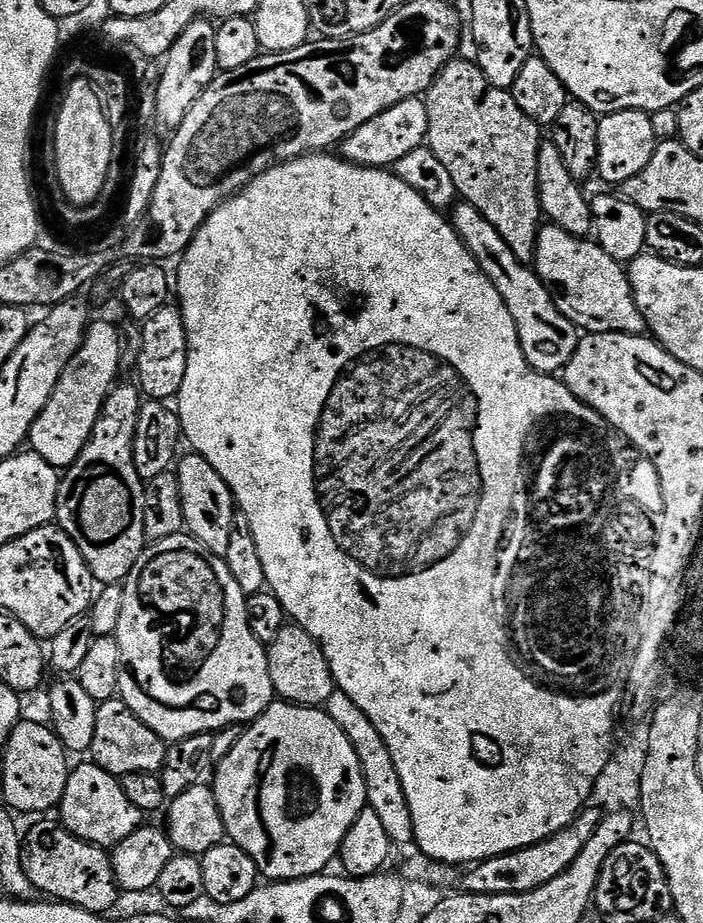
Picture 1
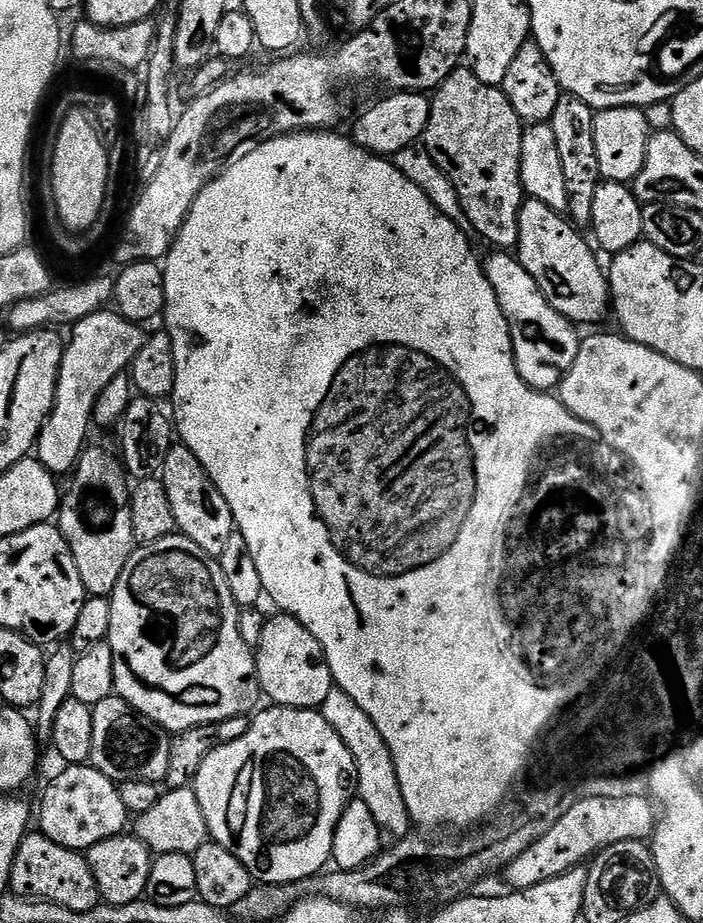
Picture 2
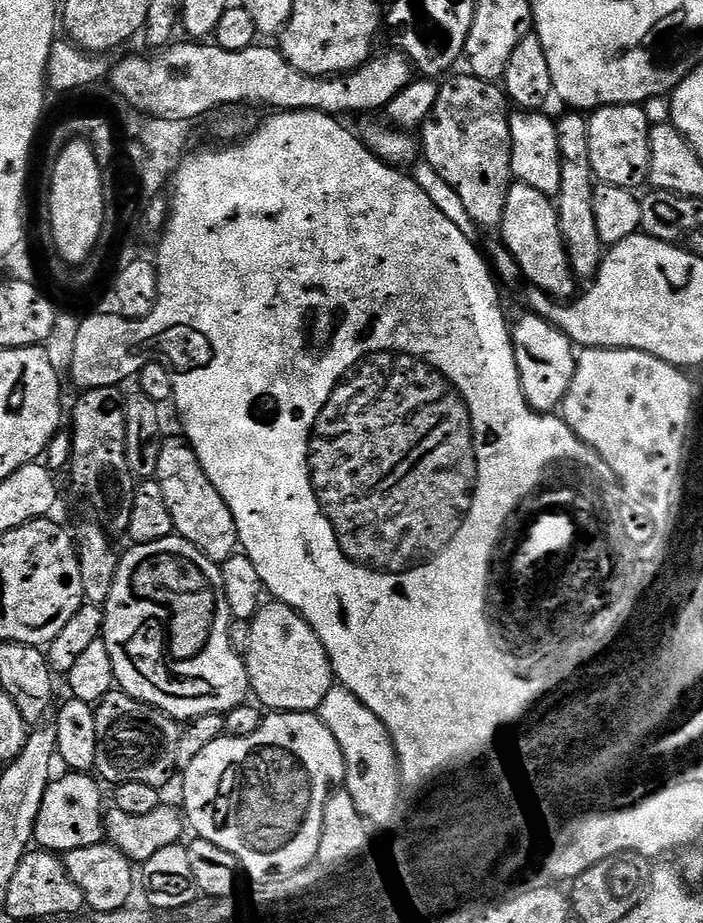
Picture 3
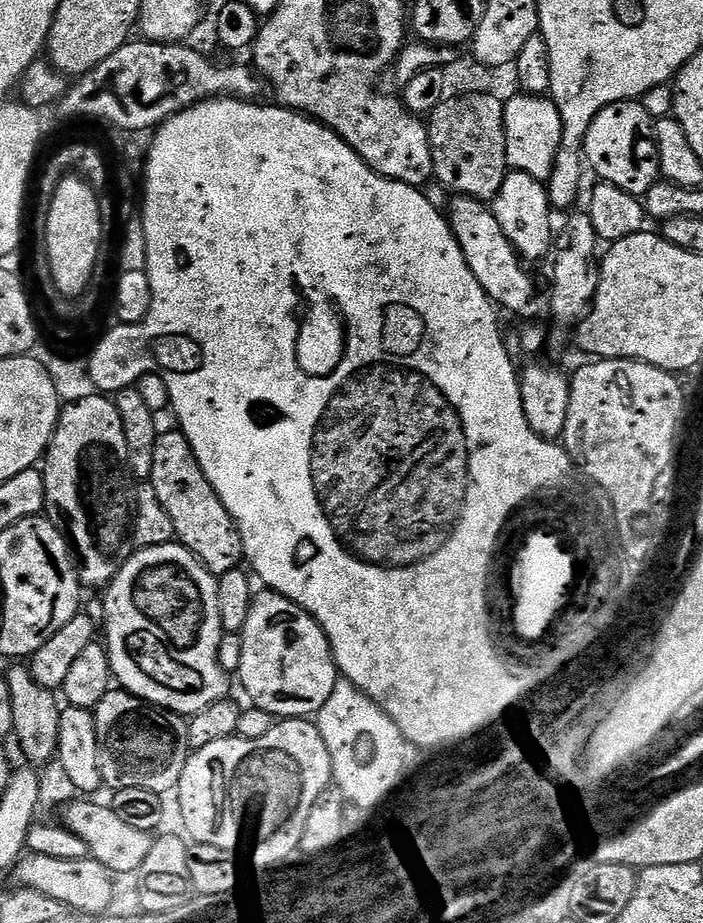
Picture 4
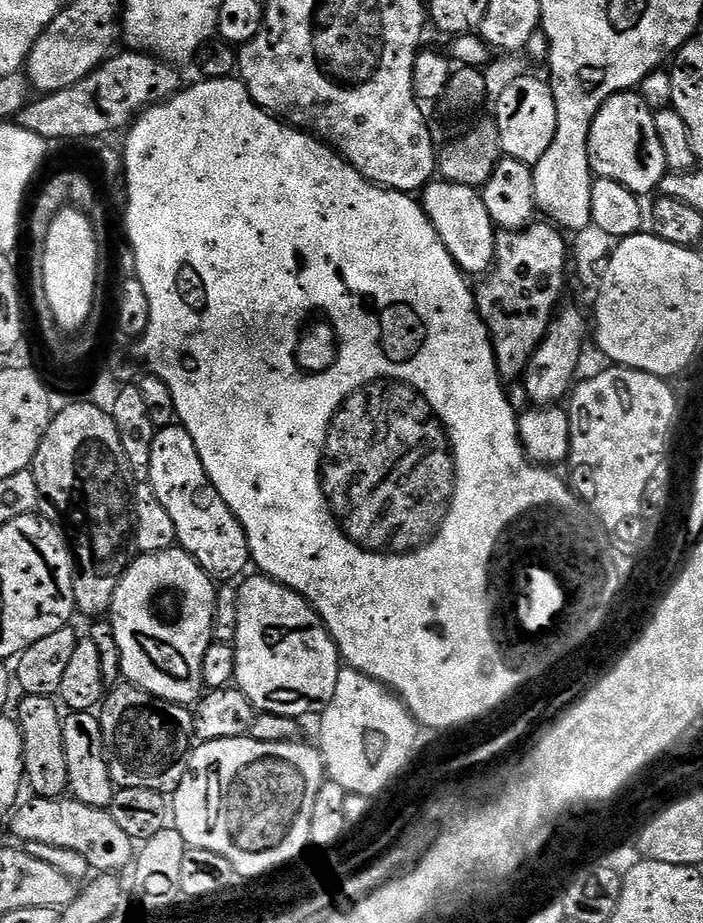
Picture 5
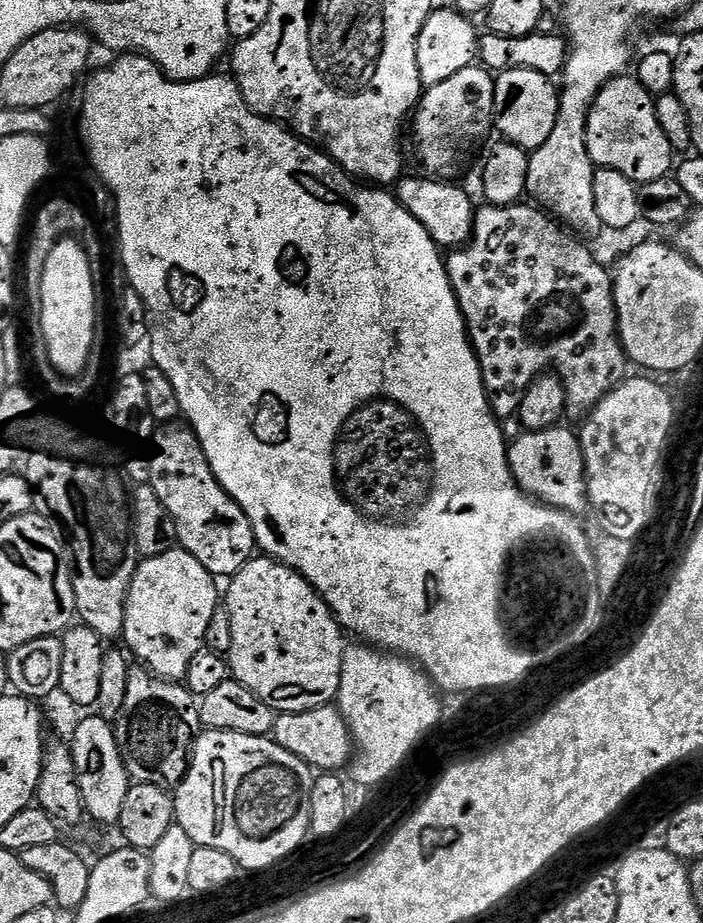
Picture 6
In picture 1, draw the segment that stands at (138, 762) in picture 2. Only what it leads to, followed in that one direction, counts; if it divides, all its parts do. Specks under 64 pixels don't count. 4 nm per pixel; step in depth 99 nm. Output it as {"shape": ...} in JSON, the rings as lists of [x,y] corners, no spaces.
{"shape":[[[105,700],[96,709],[94,742],[90,749],[91,759],[102,770],[117,778],[139,772],[159,773],[168,753],[168,744],[146,722],[142,722],[127,708],[123,700]]]}

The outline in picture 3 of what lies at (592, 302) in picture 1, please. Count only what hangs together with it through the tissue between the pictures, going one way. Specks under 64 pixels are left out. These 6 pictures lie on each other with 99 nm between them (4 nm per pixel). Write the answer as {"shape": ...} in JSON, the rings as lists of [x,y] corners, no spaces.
{"shape":[[[513,182],[506,194],[506,210],[502,214],[498,235],[504,239],[501,240],[503,247],[516,260],[523,279],[528,279],[531,287],[540,288],[557,302],[571,301],[577,295],[578,281],[568,265],[553,197],[542,194],[542,190],[534,190],[534,186]]]}

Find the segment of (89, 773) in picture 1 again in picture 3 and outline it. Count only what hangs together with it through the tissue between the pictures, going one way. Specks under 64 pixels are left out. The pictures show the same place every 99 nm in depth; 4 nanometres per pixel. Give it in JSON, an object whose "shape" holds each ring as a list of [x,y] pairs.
{"shape":[[[72,770],[67,774],[69,776],[57,775],[49,784],[46,794],[42,794],[42,806],[38,810],[32,835],[35,843],[45,852],[63,854],[103,844],[106,840],[106,807],[104,808],[104,792],[100,789],[99,782],[84,770]]]}

